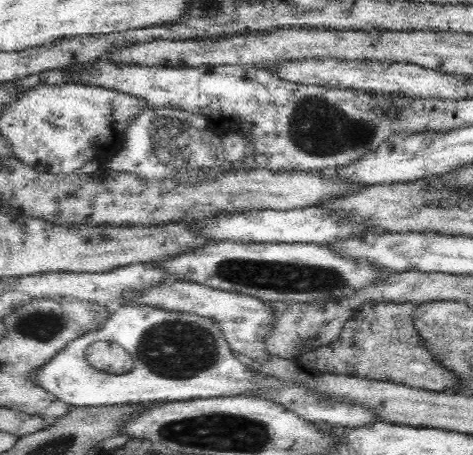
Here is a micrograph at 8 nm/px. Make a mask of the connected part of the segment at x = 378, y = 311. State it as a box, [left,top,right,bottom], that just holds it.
[297,302,457,393]

